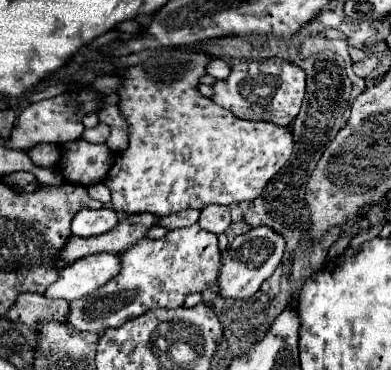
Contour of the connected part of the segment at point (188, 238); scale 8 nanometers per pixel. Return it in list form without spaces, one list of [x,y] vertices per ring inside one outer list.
[[[192,225],[192,227],[182,227],[168,231],[162,239],[146,239],[142,237],[136,245],[120,253],[120,265],[122,269],[118,271],[116,279],[110,279],[104,287],[98,287],[92,291],[92,295],[86,295],[84,299],[72,301],[66,323],[78,331],[88,331],[88,333],[102,333],[108,327],[120,327],[130,319],[136,319],[144,315],[144,311],[156,309],[156,307],[166,307],[166,309],[176,309],[184,305],[184,297],[188,293],[202,293],[210,283],[216,283],[218,277],[218,265],[220,265],[220,249],[218,249],[218,239],[216,235],[204,231],[202,227]]]

